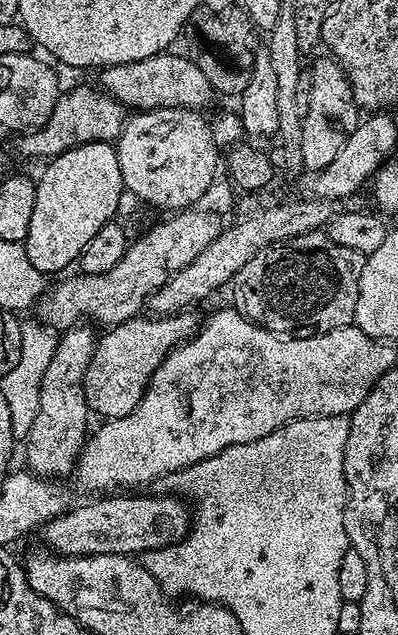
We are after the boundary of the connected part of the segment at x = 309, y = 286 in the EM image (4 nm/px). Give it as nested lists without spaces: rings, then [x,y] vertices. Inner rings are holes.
[[[323,231],[295,236],[266,246],[232,279],[231,307],[268,332],[317,336],[353,323],[358,301],[358,278],[366,257],[338,246]]]

